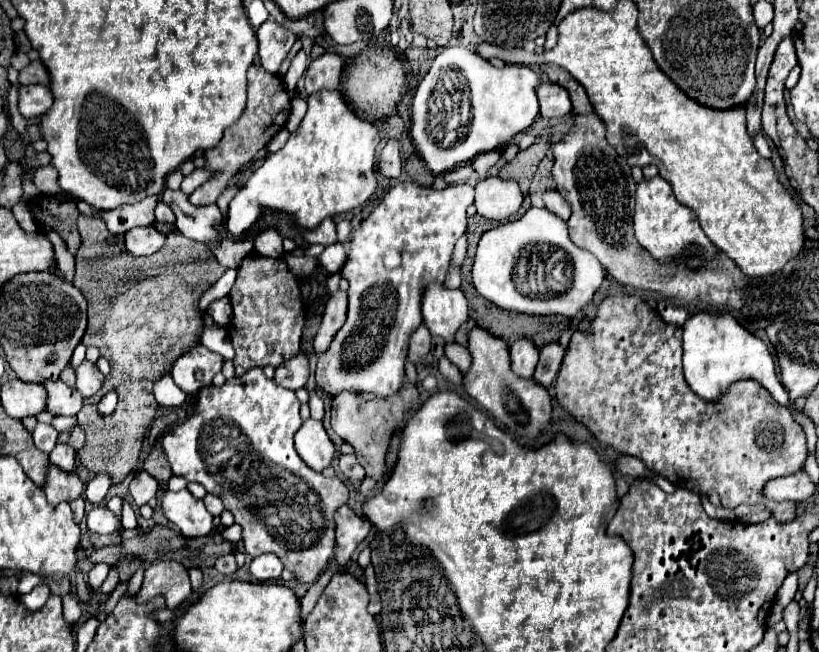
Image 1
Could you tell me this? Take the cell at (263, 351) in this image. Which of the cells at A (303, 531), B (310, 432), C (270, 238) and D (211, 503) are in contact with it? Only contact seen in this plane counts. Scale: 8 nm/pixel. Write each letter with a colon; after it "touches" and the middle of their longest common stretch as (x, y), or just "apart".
A: touches (249, 369)
B: apart
C: touches (266, 256)
D: apart

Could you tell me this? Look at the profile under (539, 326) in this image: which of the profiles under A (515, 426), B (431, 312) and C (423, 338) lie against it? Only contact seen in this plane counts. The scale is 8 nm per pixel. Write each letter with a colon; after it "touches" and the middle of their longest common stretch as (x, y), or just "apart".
A: touches (492, 333)
B: touches (467, 302)
C: apart

